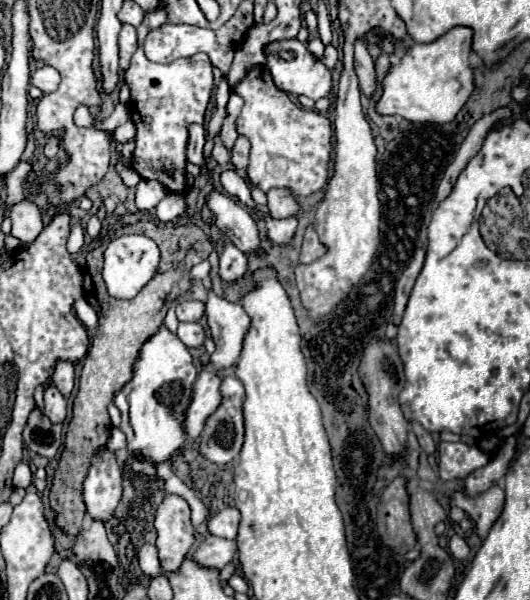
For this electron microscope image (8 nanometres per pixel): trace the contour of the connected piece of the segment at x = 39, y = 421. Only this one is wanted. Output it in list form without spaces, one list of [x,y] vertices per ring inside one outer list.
[[[37,406],[29,414],[29,420],[23,428],[23,440],[29,450],[53,458],[61,446],[61,436],[63,428],[61,424],[53,424]]]

